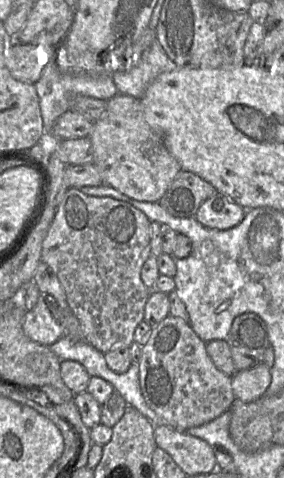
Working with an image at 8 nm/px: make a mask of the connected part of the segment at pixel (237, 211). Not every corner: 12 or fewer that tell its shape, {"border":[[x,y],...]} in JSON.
{"border":[[216,193],[194,218],[205,227],[227,230],[246,211]]}

